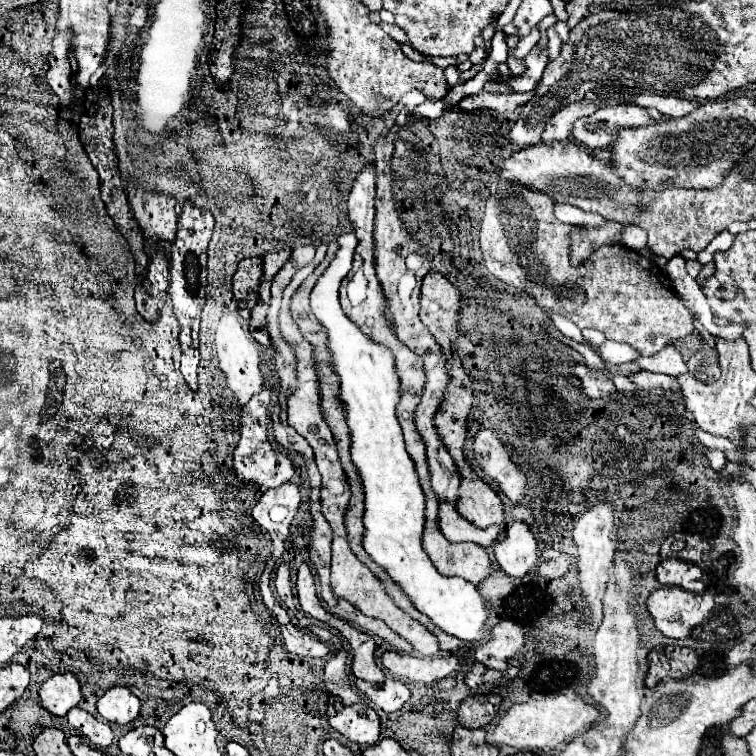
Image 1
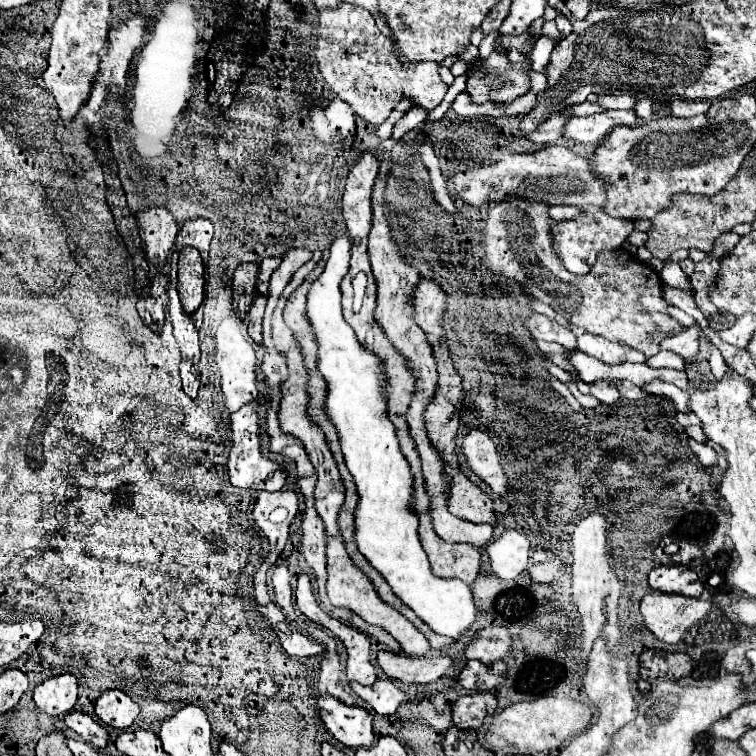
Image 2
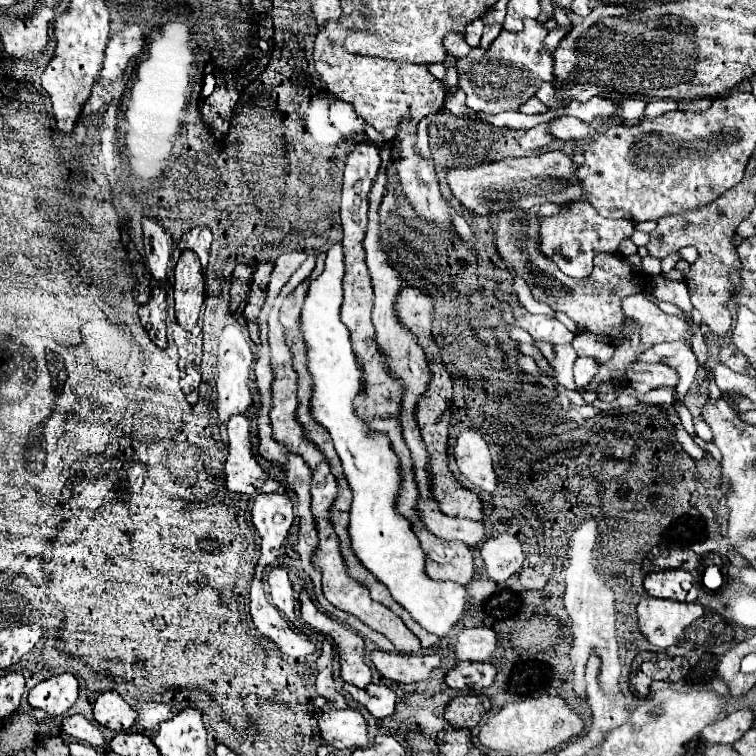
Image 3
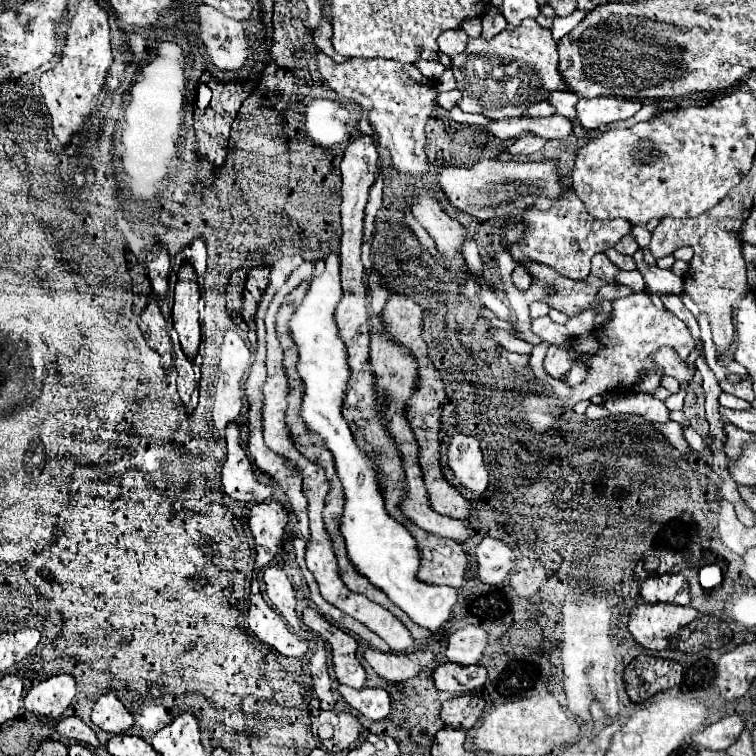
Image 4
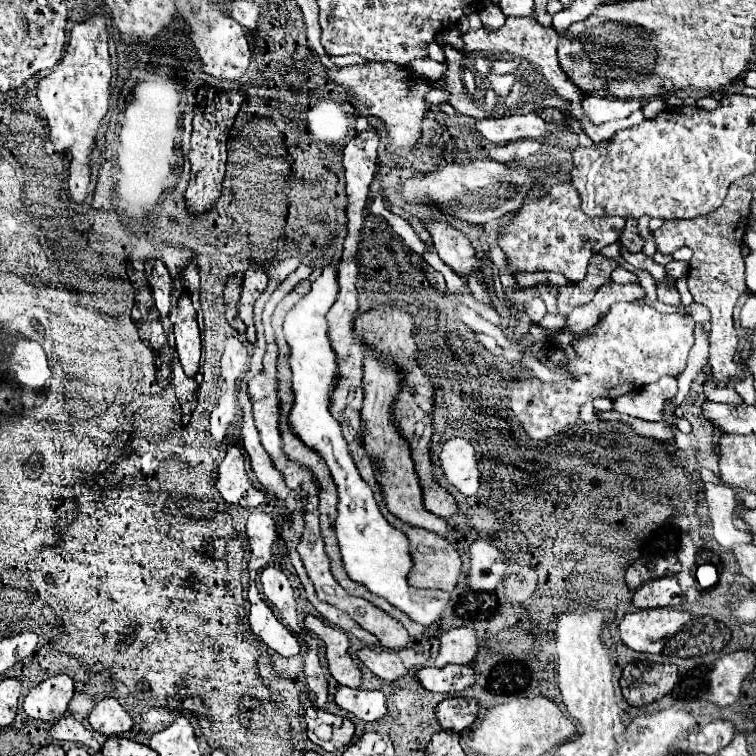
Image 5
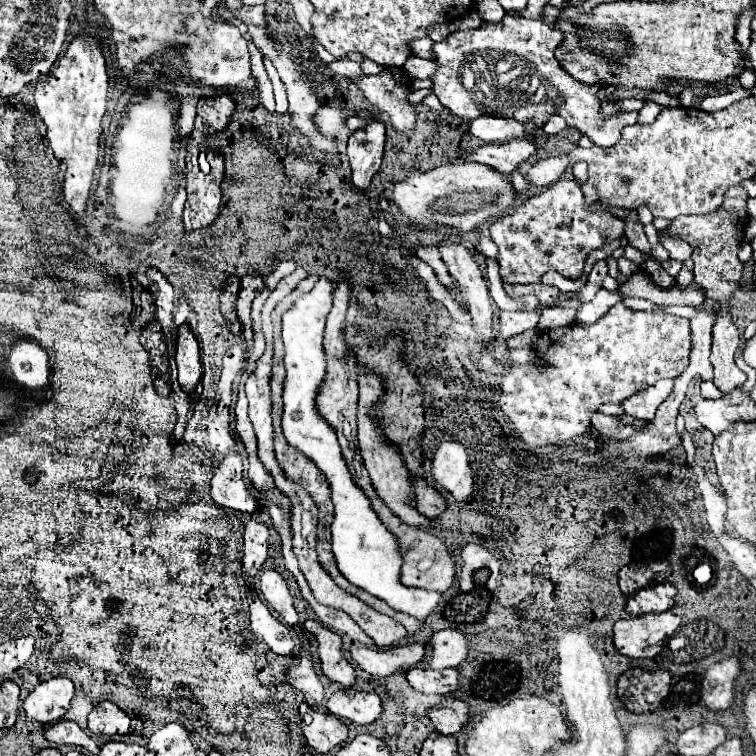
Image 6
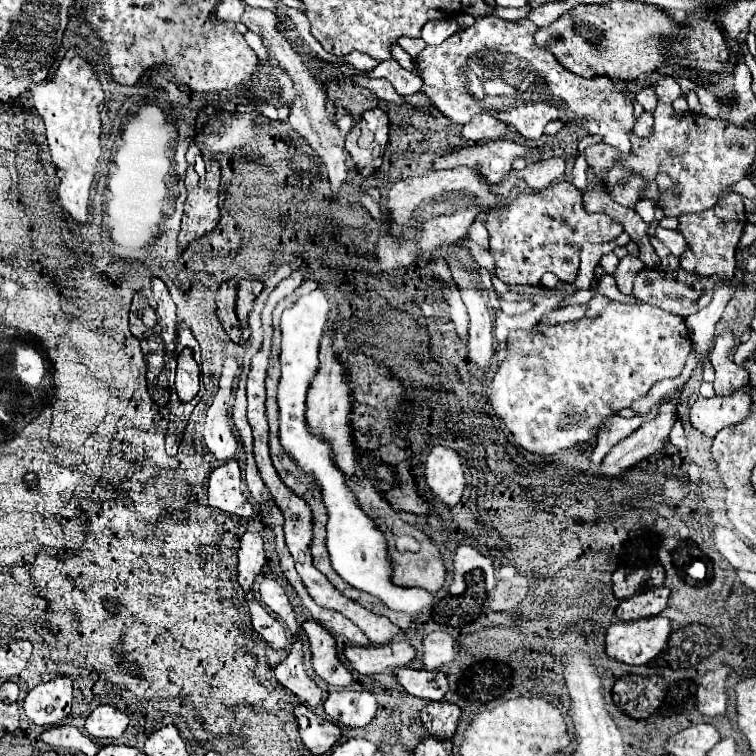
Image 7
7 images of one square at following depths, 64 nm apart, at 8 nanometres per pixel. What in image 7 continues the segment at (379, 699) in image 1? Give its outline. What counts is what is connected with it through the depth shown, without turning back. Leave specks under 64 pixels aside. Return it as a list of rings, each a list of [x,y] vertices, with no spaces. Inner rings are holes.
[[[338,690],[326,698],[324,710],[328,718],[338,724],[364,728],[376,716],[376,698],[370,692]]]

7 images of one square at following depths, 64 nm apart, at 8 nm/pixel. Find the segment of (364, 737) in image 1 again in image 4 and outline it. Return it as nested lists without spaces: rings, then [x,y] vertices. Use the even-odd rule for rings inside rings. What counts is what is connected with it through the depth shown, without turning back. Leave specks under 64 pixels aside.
[[[310,708],[310,726],[322,748],[330,748],[330,752],[340,752],[356,746],[360,722],[352,714],[346,712],[324,712]]]

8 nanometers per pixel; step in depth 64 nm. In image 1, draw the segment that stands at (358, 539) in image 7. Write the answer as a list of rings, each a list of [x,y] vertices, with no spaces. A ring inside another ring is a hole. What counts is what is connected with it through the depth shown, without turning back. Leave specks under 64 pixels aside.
[[[354,232],[338,236],[338,252],[318,278],[310,294],[310,308],[322,324],[330,350],[330,366],[338,376],[338,402],[344,408],[350,430],[350,456],[360,482],[364,486],[364,538],[362,546],[370,558],[386,570],[386,574],[410,598],[414,608],[426,614],[442,632],[468,642],[480,642],[486,636],[486,602],[478,588],[462,578],[438,576],[434,564],[422,550],[424,528],[424,494],[414,472],[414,462],[406,452],[402,428],[396,420],[396,404],[400,400],[400,384],[394,370],[394,358],[388,348],[374,344],[360,328],[342,312],[338,300],[340,282],[352,268],[356,250]]]

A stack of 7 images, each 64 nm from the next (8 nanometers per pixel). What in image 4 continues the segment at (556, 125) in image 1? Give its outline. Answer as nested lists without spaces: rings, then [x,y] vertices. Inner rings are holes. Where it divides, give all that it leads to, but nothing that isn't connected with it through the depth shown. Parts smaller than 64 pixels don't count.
[[[524,136],[524,138],[518,138],[512,144],[508,144],[506,152],[512,156],[530,156],[530,154],[538,152],[544,144],[546,144],[546,140],[540,136],[538,138],[536,136]]]

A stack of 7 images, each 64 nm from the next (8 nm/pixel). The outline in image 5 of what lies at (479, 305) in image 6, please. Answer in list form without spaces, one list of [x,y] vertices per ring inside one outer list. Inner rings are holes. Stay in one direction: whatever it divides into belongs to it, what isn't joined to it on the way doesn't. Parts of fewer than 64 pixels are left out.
[[[442,222],[428,224],[428,230],[432,234],[434,248],[440,260],[450,266],[458,276],[470,276],[480,270],[480,262],[474,256],[474,248],[460,230]]]

